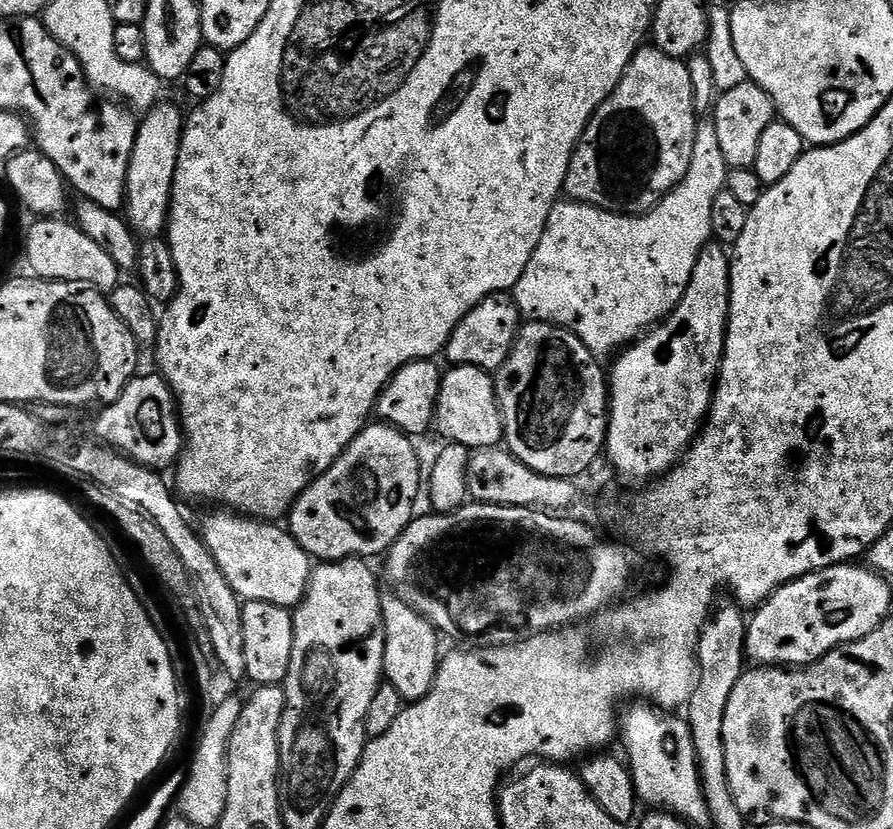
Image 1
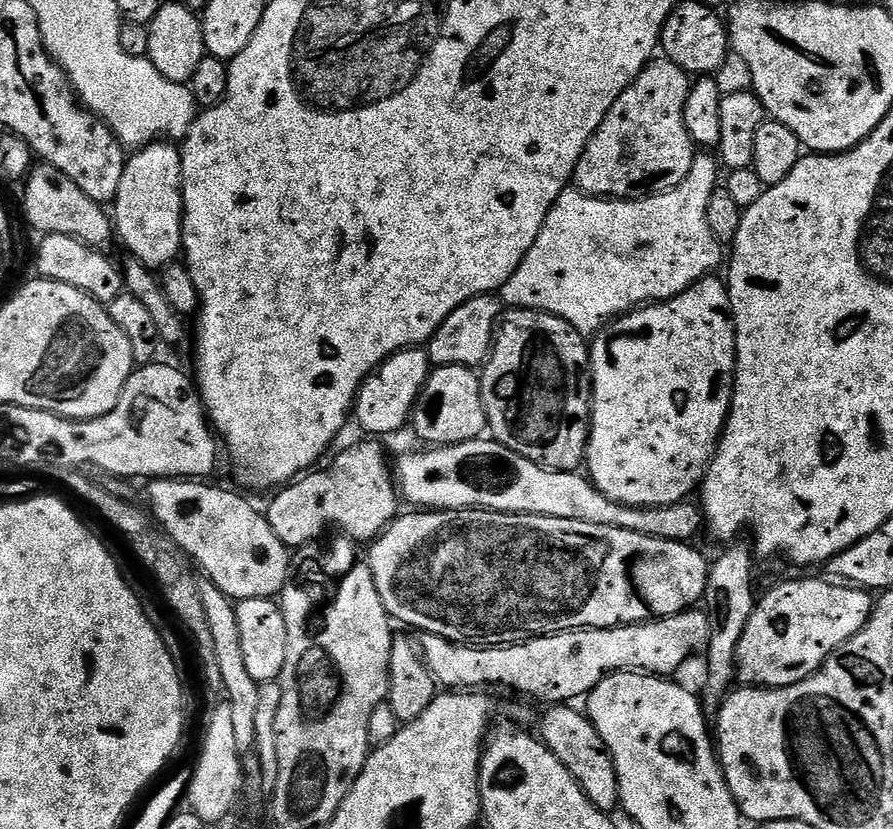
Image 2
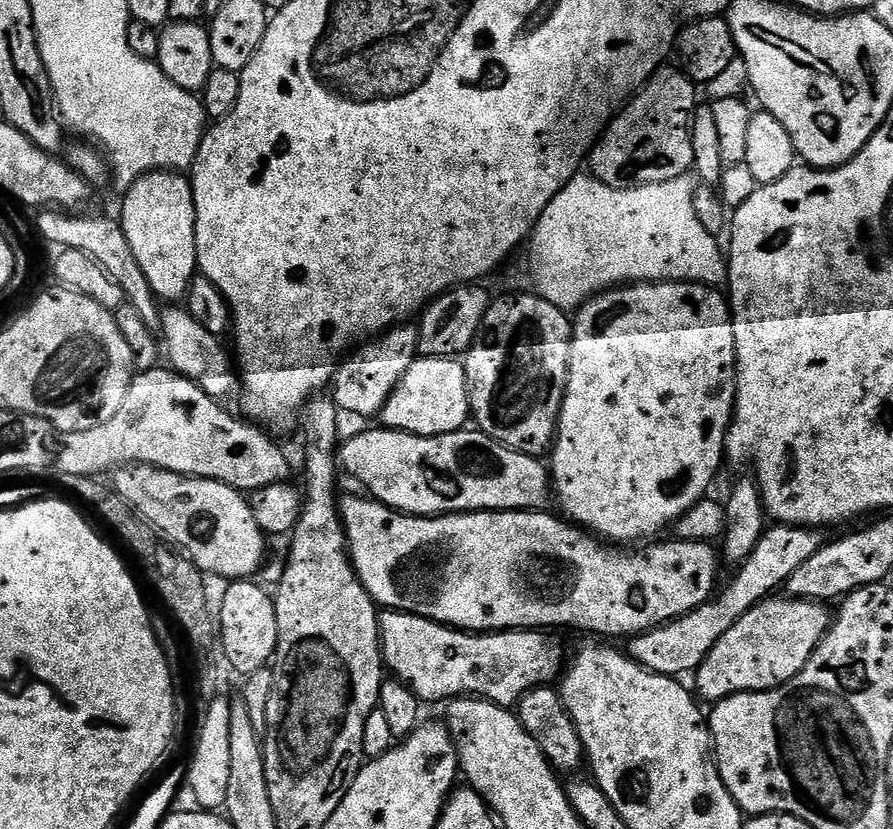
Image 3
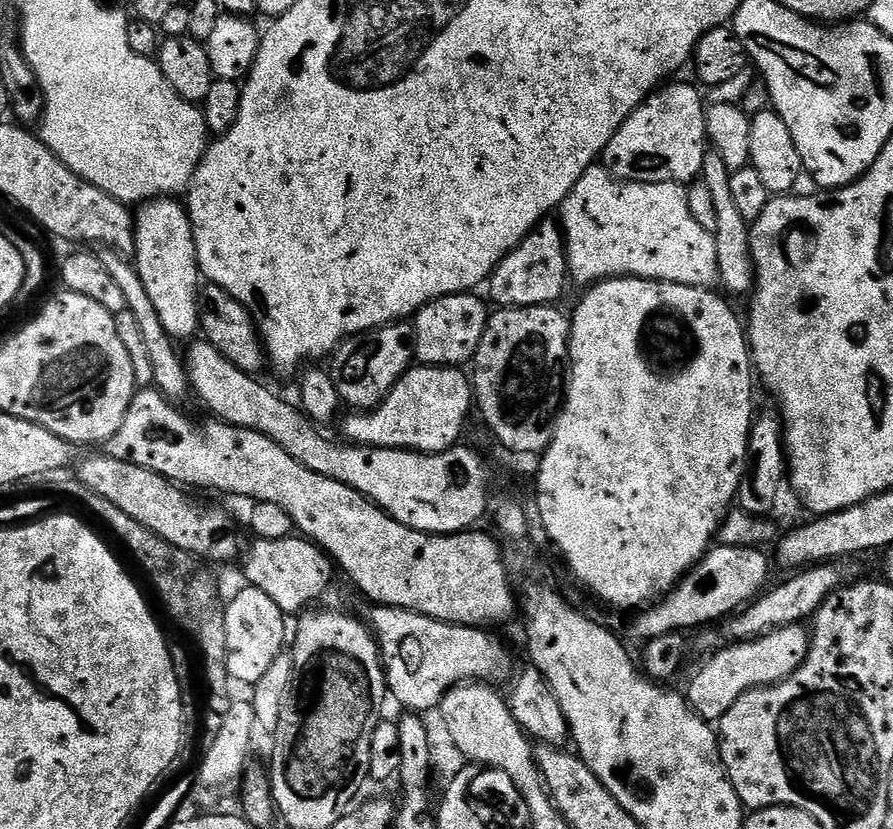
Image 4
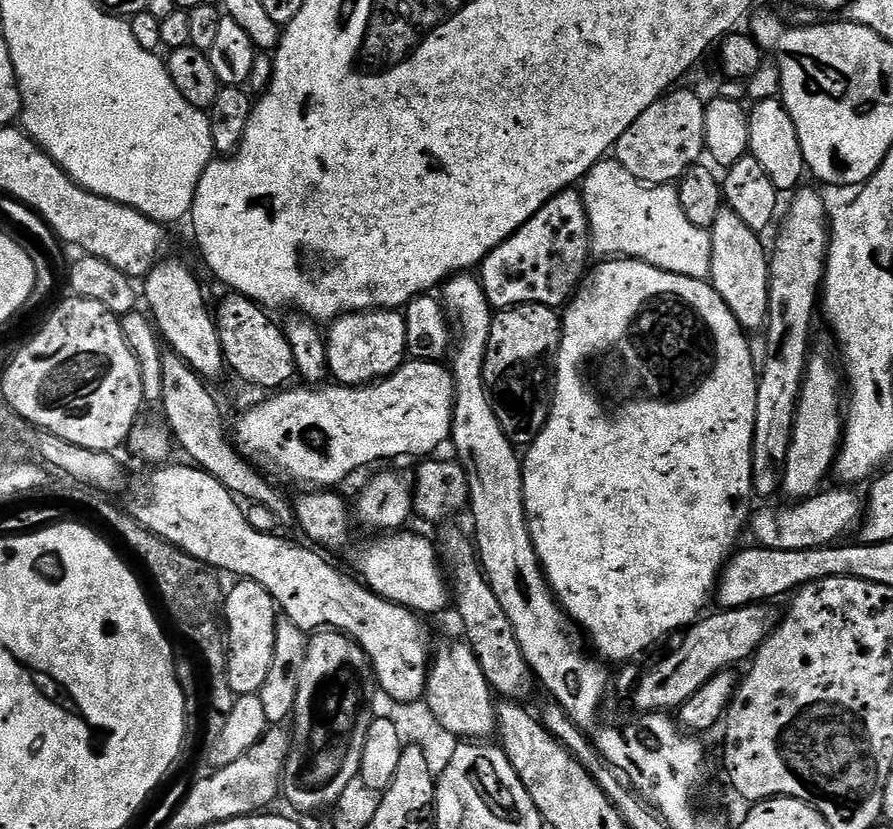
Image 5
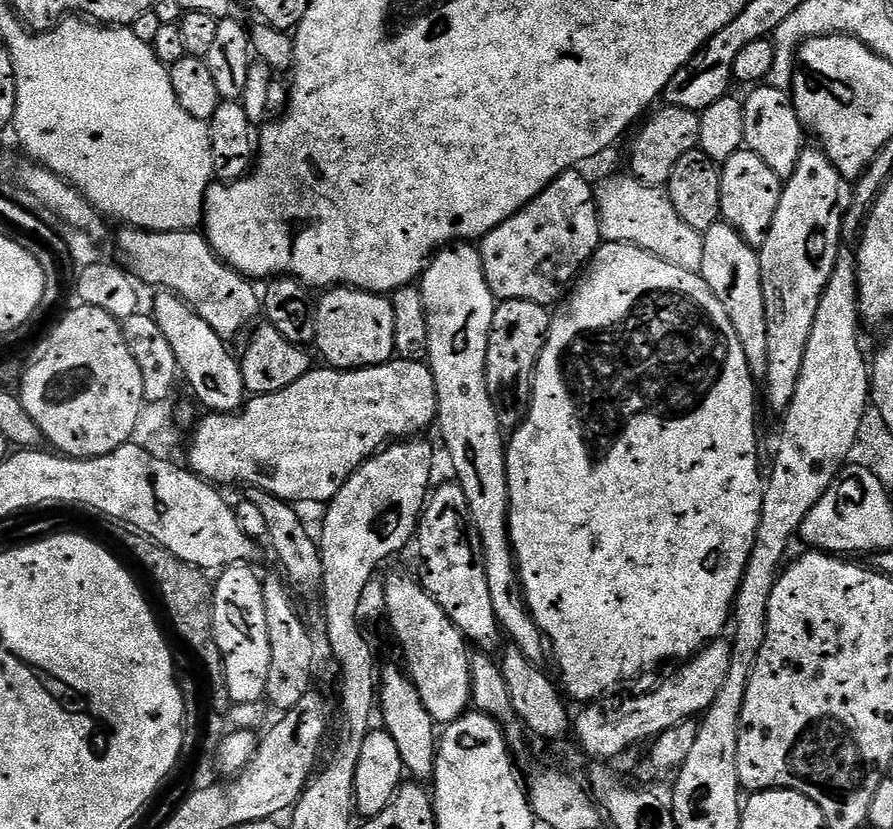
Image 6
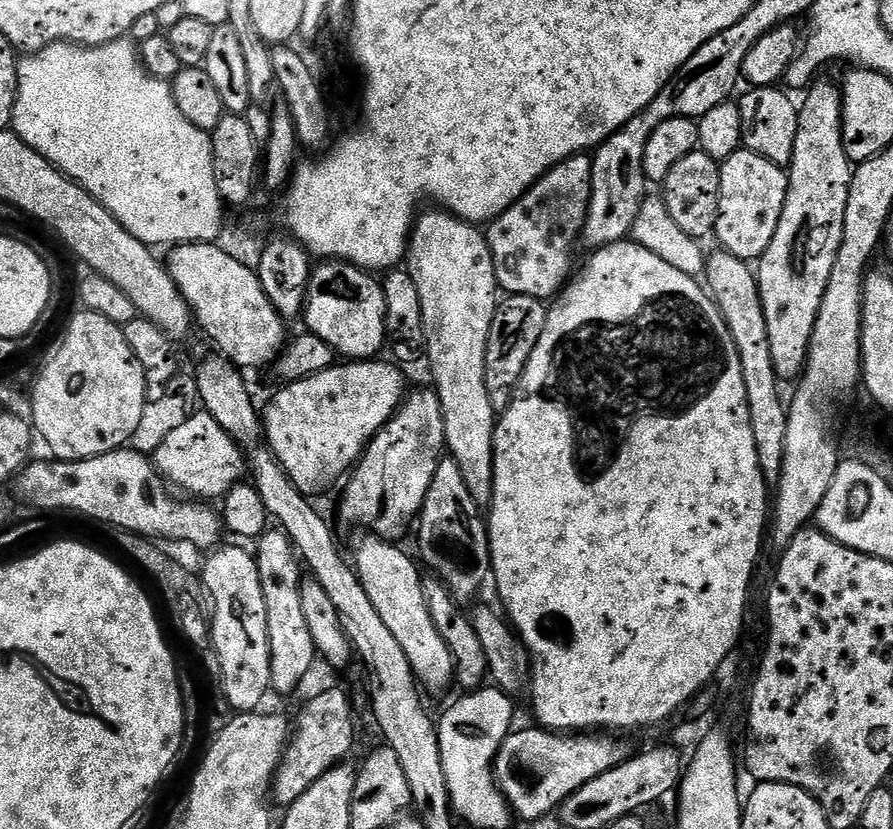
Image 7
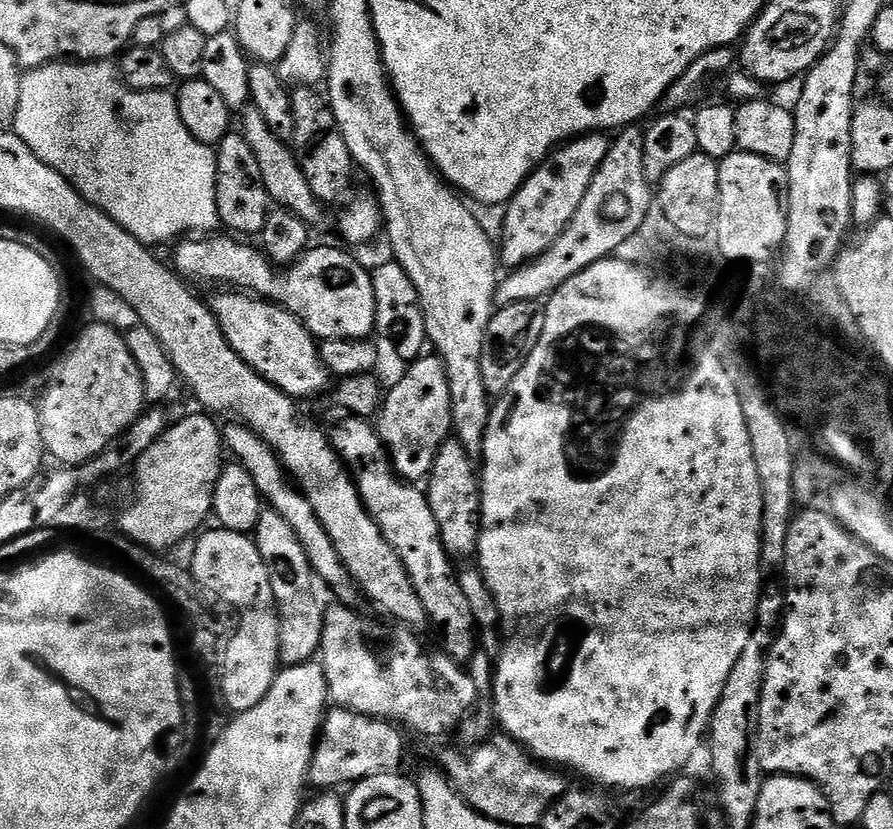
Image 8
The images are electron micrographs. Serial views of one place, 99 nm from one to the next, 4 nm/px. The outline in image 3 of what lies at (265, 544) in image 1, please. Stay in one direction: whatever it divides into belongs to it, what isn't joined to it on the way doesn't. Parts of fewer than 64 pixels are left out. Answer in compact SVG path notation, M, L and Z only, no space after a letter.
M145 464L115 469L110 484L141 520L155 528L165 541L175 545L209 577L221 576L227 582L244 582L255 577L252 575L263 566L266 534L258 526L255 507L247 504L245 493L236 488L217 480L179 476Z

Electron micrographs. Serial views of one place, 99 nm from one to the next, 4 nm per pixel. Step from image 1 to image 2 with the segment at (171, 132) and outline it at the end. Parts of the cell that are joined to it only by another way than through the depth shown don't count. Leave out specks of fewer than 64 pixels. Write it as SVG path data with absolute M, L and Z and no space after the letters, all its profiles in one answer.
M157 142L148 144L145 148L133 151L127 157L124 165L124 173L122 174L122 186L118 186L118 194L114 201L114 232L122 243L128 247L127 251L131 255L136 256L147 268L153 270L163 270L173 263L181 255L184 247L184 179L182 178L182 158L180 157L180 148L172 142Z

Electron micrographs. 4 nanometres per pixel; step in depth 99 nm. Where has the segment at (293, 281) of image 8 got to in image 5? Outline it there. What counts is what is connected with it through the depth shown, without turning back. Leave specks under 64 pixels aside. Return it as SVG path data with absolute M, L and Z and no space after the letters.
M403 311L350 312L331 321L326 332L328 370L335 383L345 386L375 384L393 376L406 362L406 322Z

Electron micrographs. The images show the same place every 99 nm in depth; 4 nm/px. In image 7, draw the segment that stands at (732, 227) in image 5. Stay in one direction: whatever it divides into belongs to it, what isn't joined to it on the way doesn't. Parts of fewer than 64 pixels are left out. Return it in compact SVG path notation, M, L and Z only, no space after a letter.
M723 250L707 257L704 265L703 279L706 281L707 291L716 301L716 309L722 314L726 326L732 335L734 346L738 350L738 358L742 362L742 378L746 382L746 398L750 406L750 426L754 430L754 446L758 450L758 462L760 469L764 471L764 479L768 482L776 482L780 479L782 470L782 458L786 450L786 422L788 421L788 410L786 400L780 397L781 381L774 370L774 362L770 358L770 338L766 334L766 314L762 310L760 301L760 286L758 276L750 269L749 261L738 258L734 254Z

